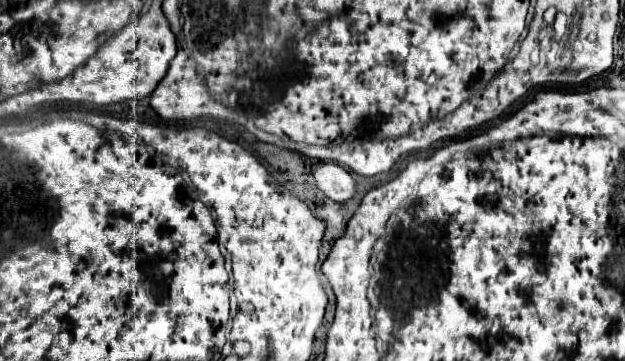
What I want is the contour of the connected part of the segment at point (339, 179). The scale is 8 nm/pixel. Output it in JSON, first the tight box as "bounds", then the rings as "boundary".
{"bounds":[316,163,356,203],"boundary":[[[322,163],[316,173],[318,189],[336,203],[346,203],[356,195],[356,183],[352,175],[334,163]]]}

